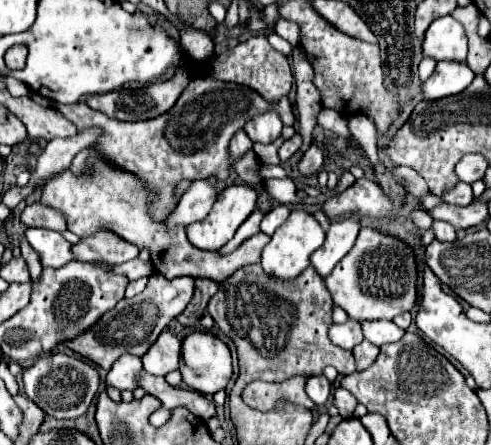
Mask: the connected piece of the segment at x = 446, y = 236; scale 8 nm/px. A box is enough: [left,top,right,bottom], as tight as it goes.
[433,220,457,242]

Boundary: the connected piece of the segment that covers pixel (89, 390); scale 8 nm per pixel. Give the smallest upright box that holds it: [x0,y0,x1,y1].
[23,354,99,418]

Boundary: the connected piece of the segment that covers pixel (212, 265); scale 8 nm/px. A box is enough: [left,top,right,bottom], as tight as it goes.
[41,148,269,284]

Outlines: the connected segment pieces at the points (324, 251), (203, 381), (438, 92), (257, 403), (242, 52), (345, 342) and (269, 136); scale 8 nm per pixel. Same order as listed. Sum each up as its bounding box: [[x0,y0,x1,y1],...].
[[311,214,361,278],[181,330,231,394],[423,62,475,100],[243,376,315,412],[211,36,293,102],[329,320,363,350],[245,112,281,142]]

